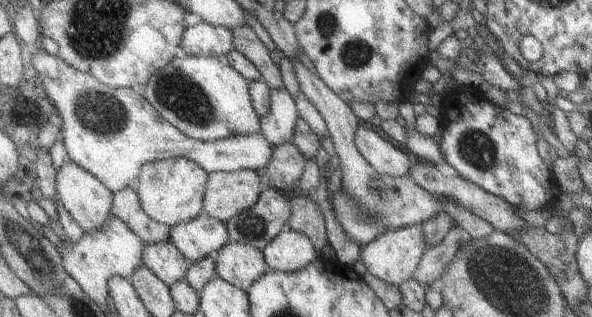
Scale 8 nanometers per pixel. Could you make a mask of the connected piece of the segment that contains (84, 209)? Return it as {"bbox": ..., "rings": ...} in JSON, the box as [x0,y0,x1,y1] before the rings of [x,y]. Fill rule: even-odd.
{"bbox":[56,161,113,232],"rings":[[[67,161],[58,169],[56,191],[58,199],[62,201],[62,205],[70,213],[70,217],[82,227],[84,232],[100,229],[100,226],[111,216],[113,191],[110,191],[99,179],[74,162]]]}

